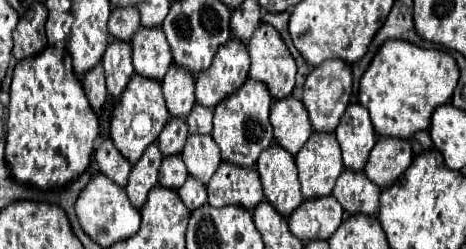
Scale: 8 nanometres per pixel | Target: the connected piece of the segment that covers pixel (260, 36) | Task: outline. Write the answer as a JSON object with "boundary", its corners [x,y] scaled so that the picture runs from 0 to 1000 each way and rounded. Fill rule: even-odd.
{"boundary":[[[560,92],[530,173],[539,221],[534,309],[573,341],[586,398],[624,382],[633,349],[633,245],[586,100]]]}

